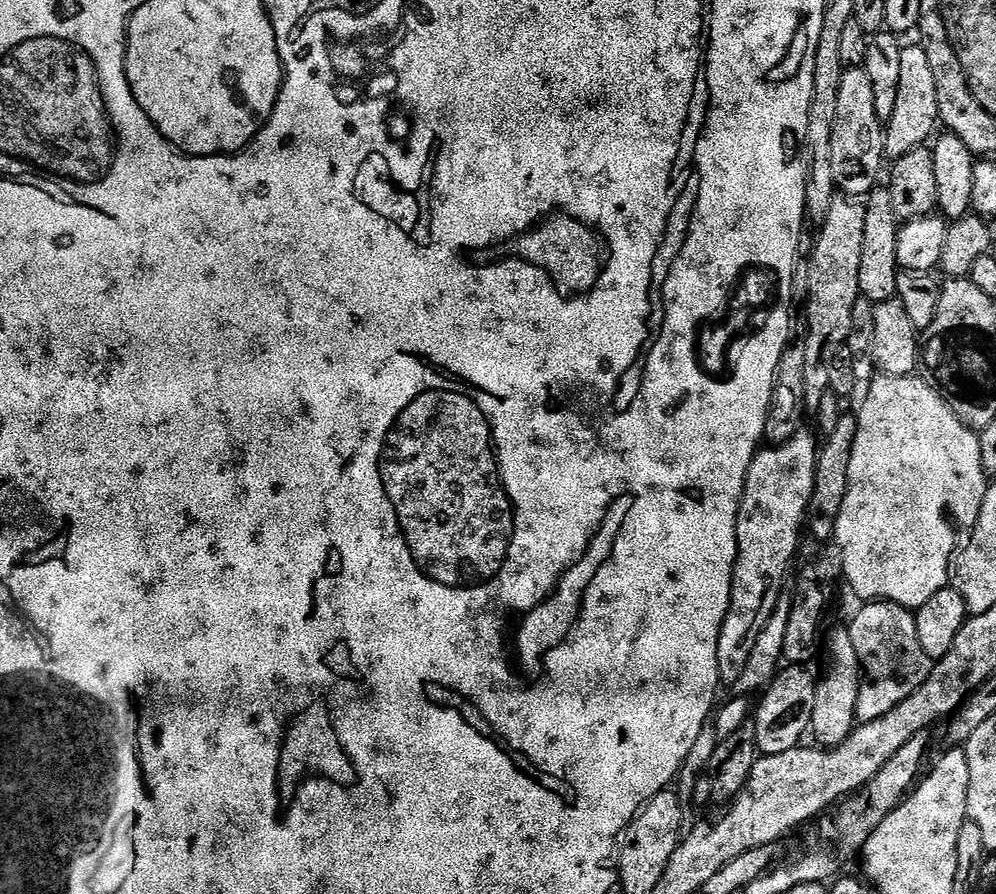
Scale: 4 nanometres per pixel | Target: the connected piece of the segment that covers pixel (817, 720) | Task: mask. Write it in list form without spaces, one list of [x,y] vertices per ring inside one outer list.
[[[847,627],[833,630],[832,637],[829,640],[827,637],[826,640],[826,652],[827,648],[828,677],[817,683],[814,718],[810,729],[811,739],[816,739],[813,741],[825,750],[842,746],[842,742],[846,742],[853,728],[857,727],[856,707],[862,683],[858,650],[854,648],[854,642]]]

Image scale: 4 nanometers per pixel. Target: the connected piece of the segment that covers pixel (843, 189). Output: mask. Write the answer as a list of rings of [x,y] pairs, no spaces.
[[[845,68],[842,74],[842,86],[838,86],[838,114],[834,118],[834,134],[830,142],[830,166],[834,170],[834,182],[837,189],[848,198],[864,198],[881,183],[880,171],[886,168],[884,155],[885,125],[874,110],[874,86],[870,83],[870,74],[861,68]]]

